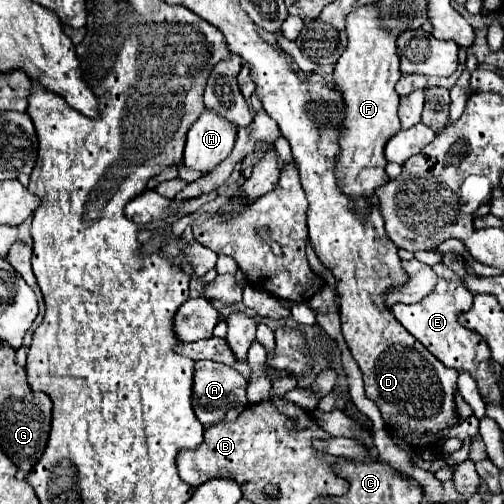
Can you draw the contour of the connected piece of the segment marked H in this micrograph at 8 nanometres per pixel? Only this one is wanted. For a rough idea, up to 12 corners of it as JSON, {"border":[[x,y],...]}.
{"border":[[206,107],[188,131],[184,165],[210,173],[236,125]]}

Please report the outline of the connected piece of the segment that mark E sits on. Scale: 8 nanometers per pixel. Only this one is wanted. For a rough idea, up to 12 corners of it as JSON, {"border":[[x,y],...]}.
{"border":[[440,277],[390,311],[446,367],[468,371],[502,405],[488,345],[458,323],[472,293]]}

